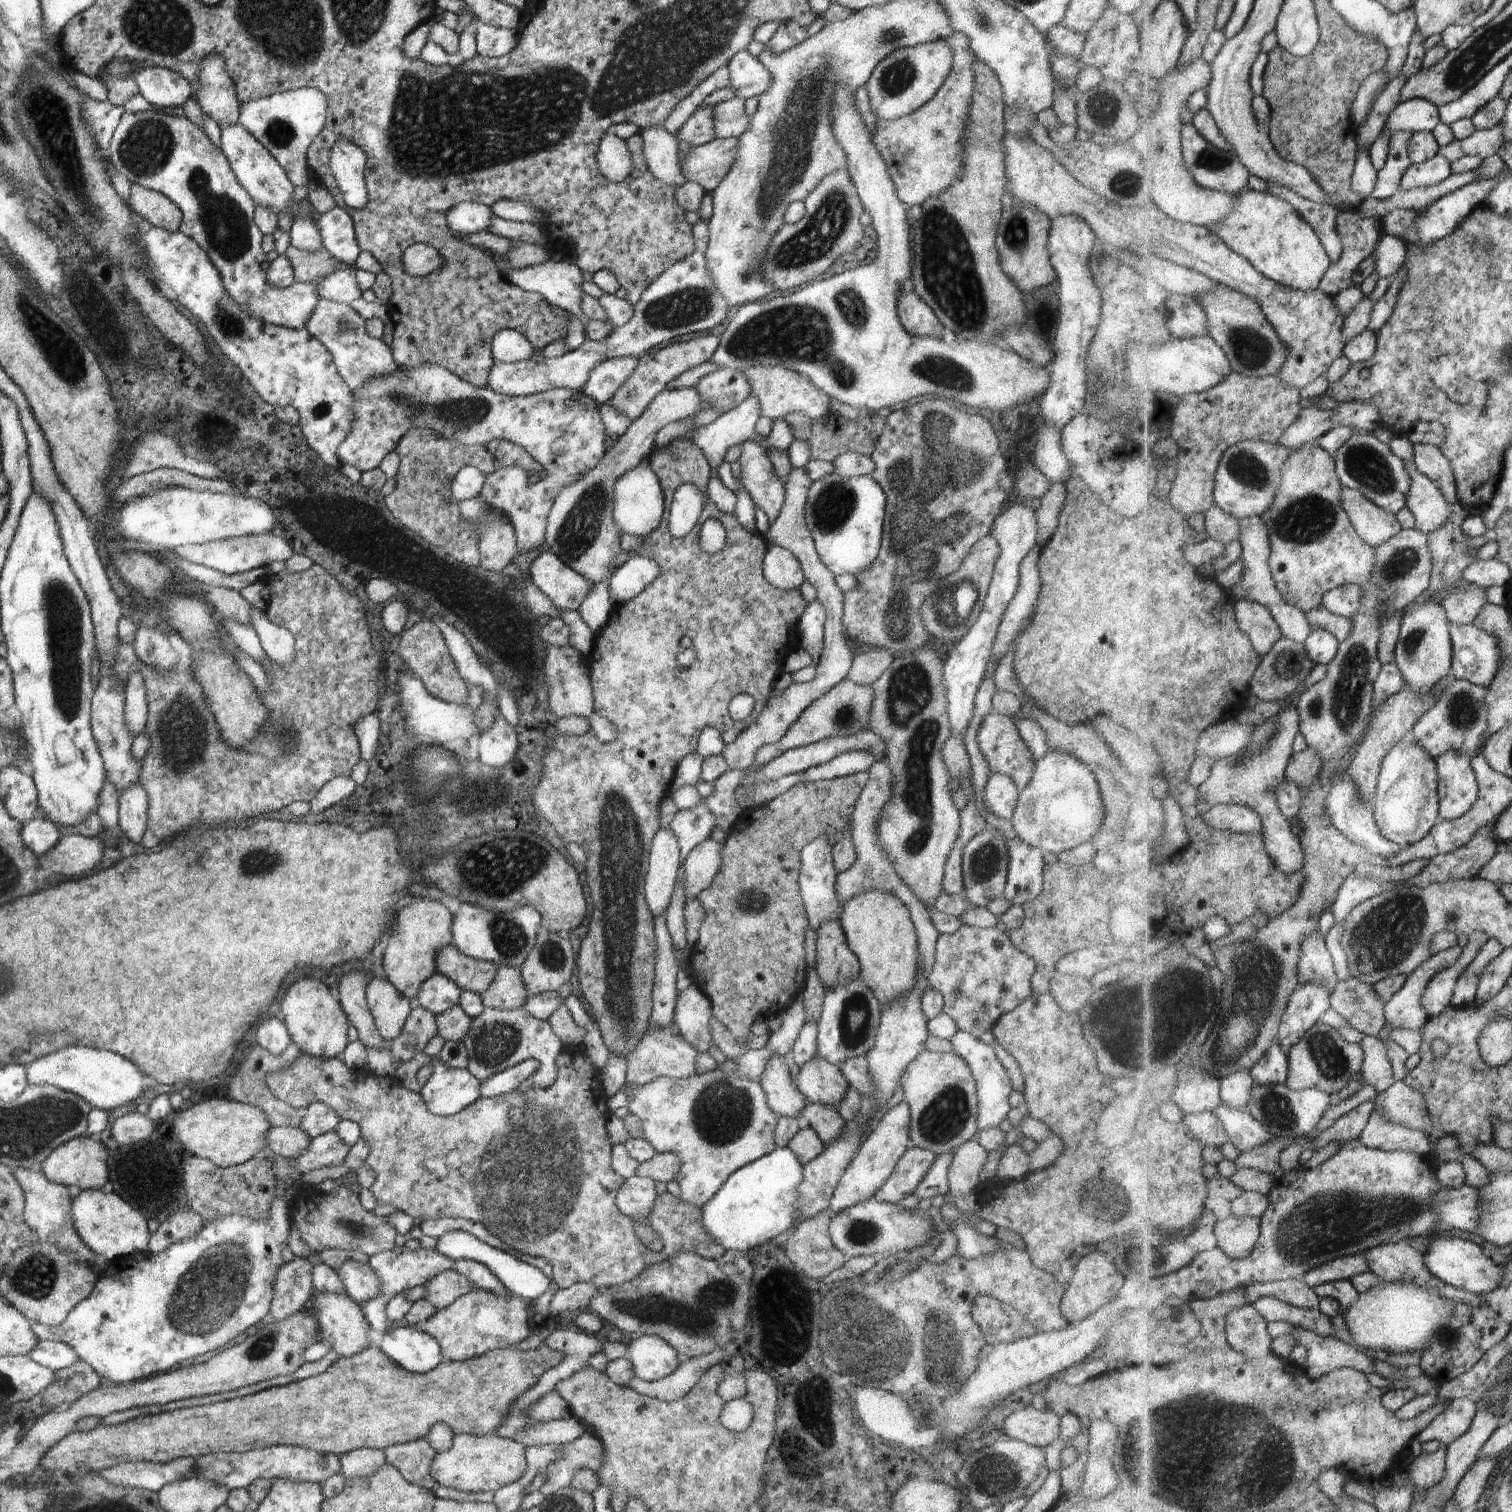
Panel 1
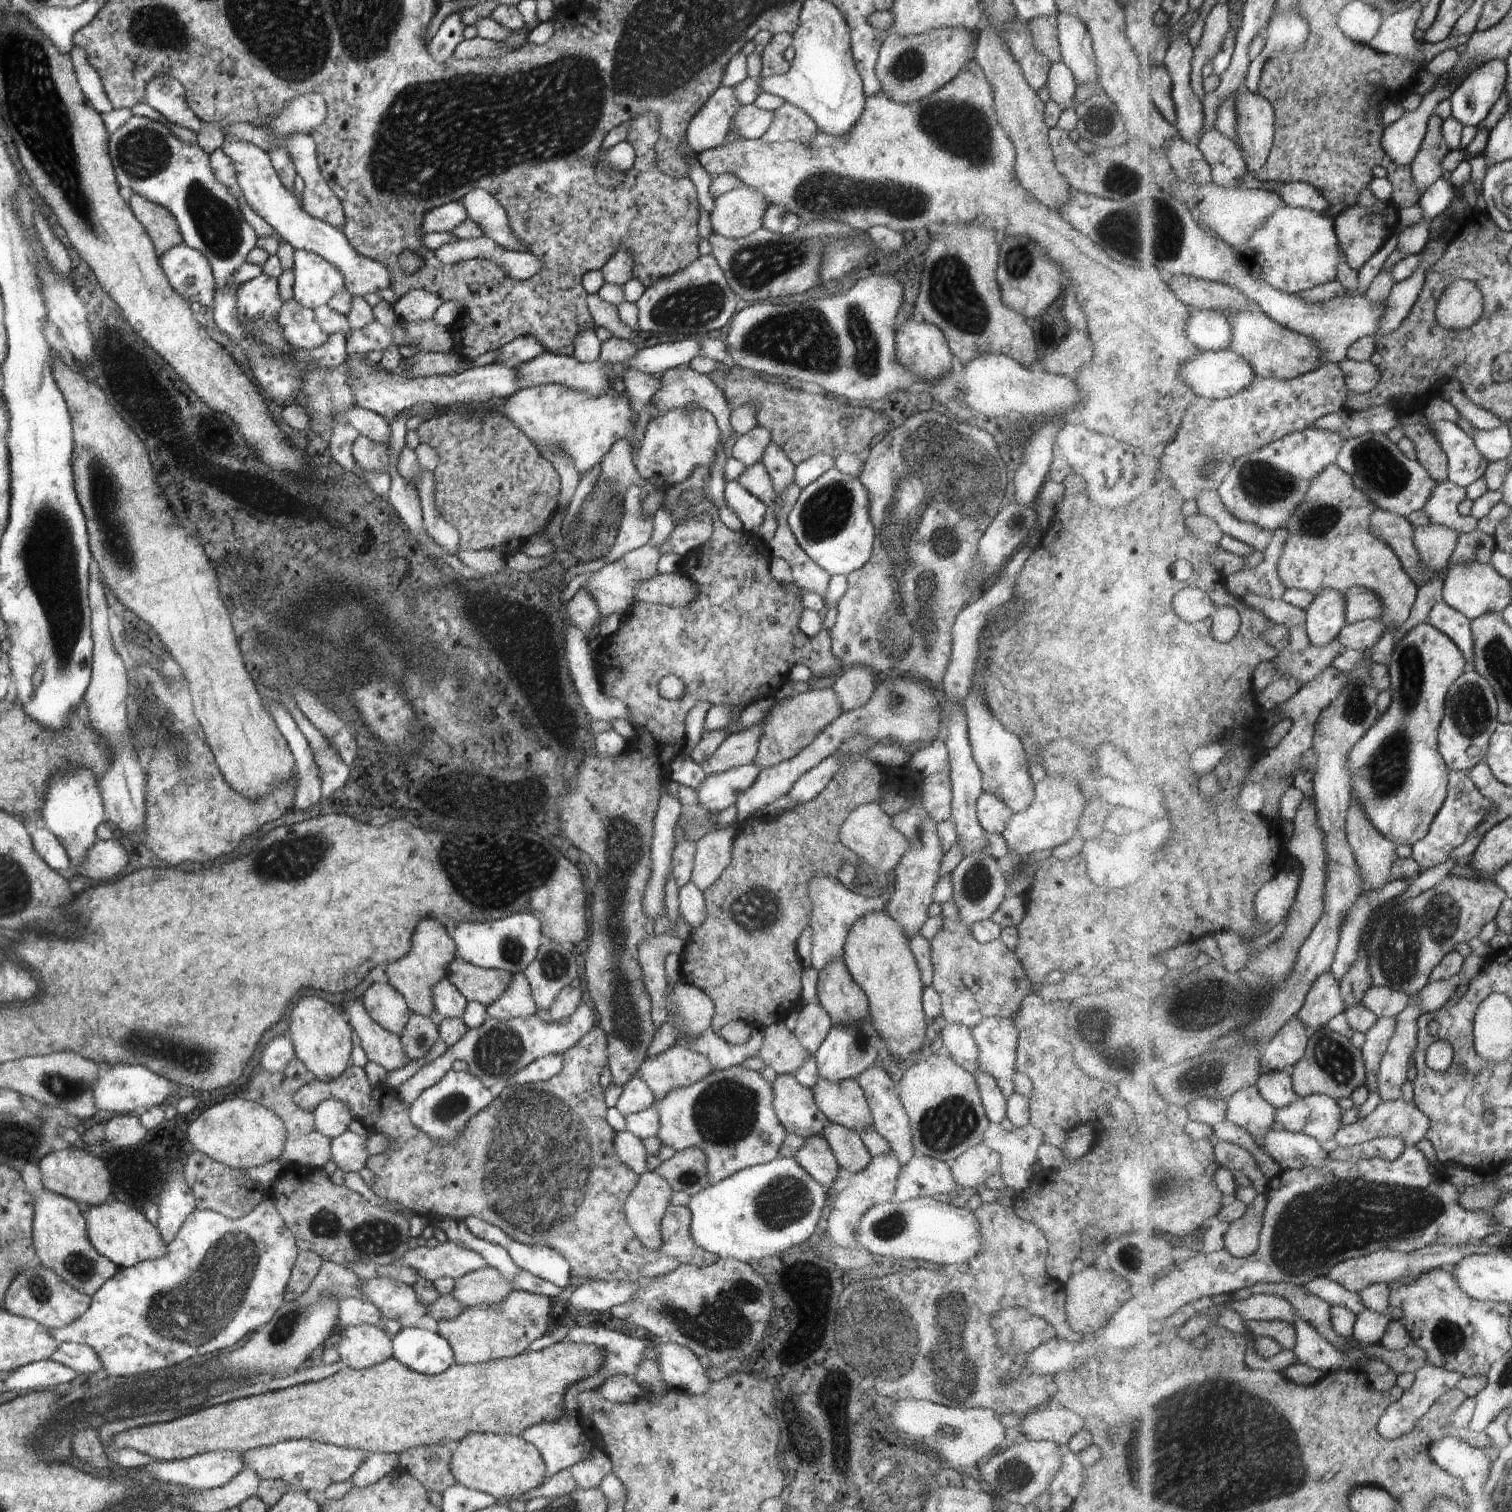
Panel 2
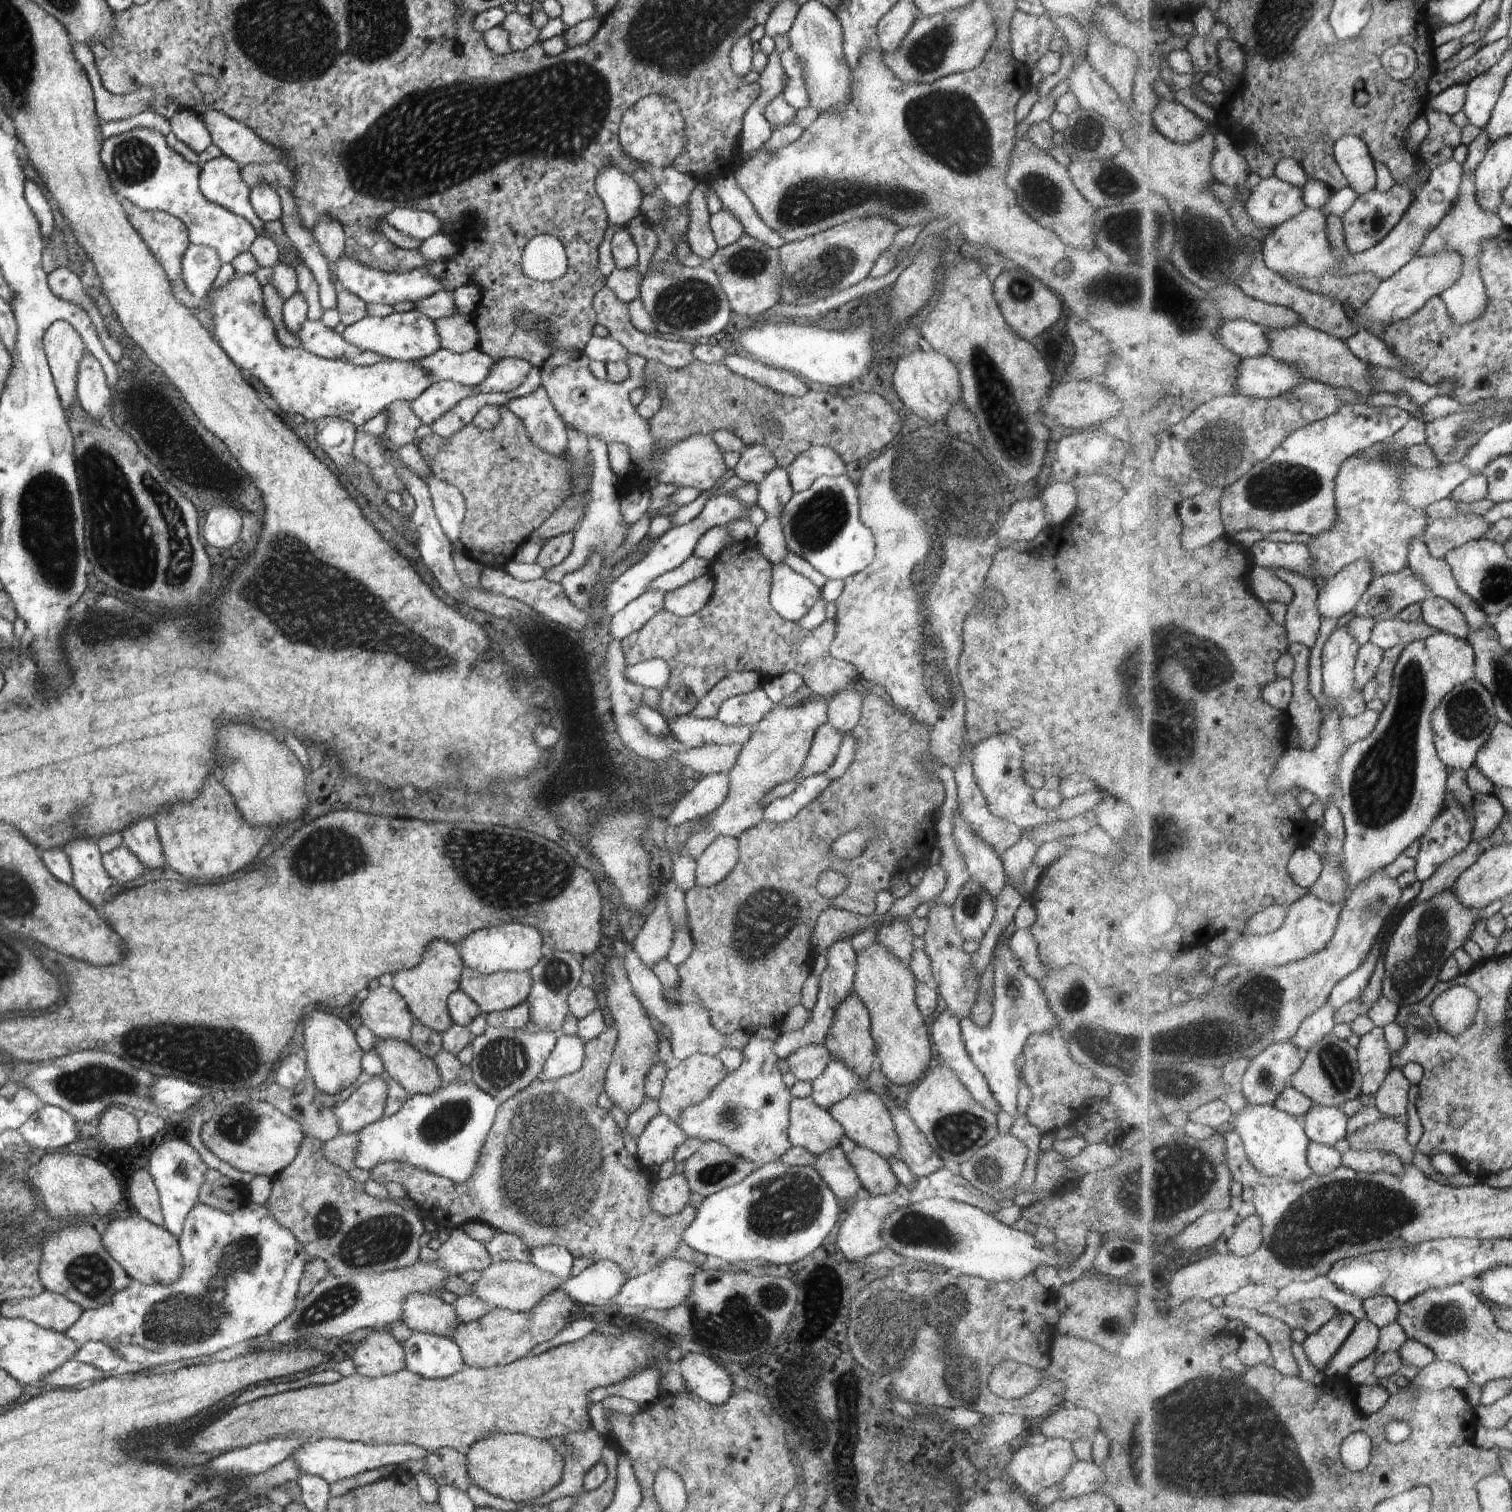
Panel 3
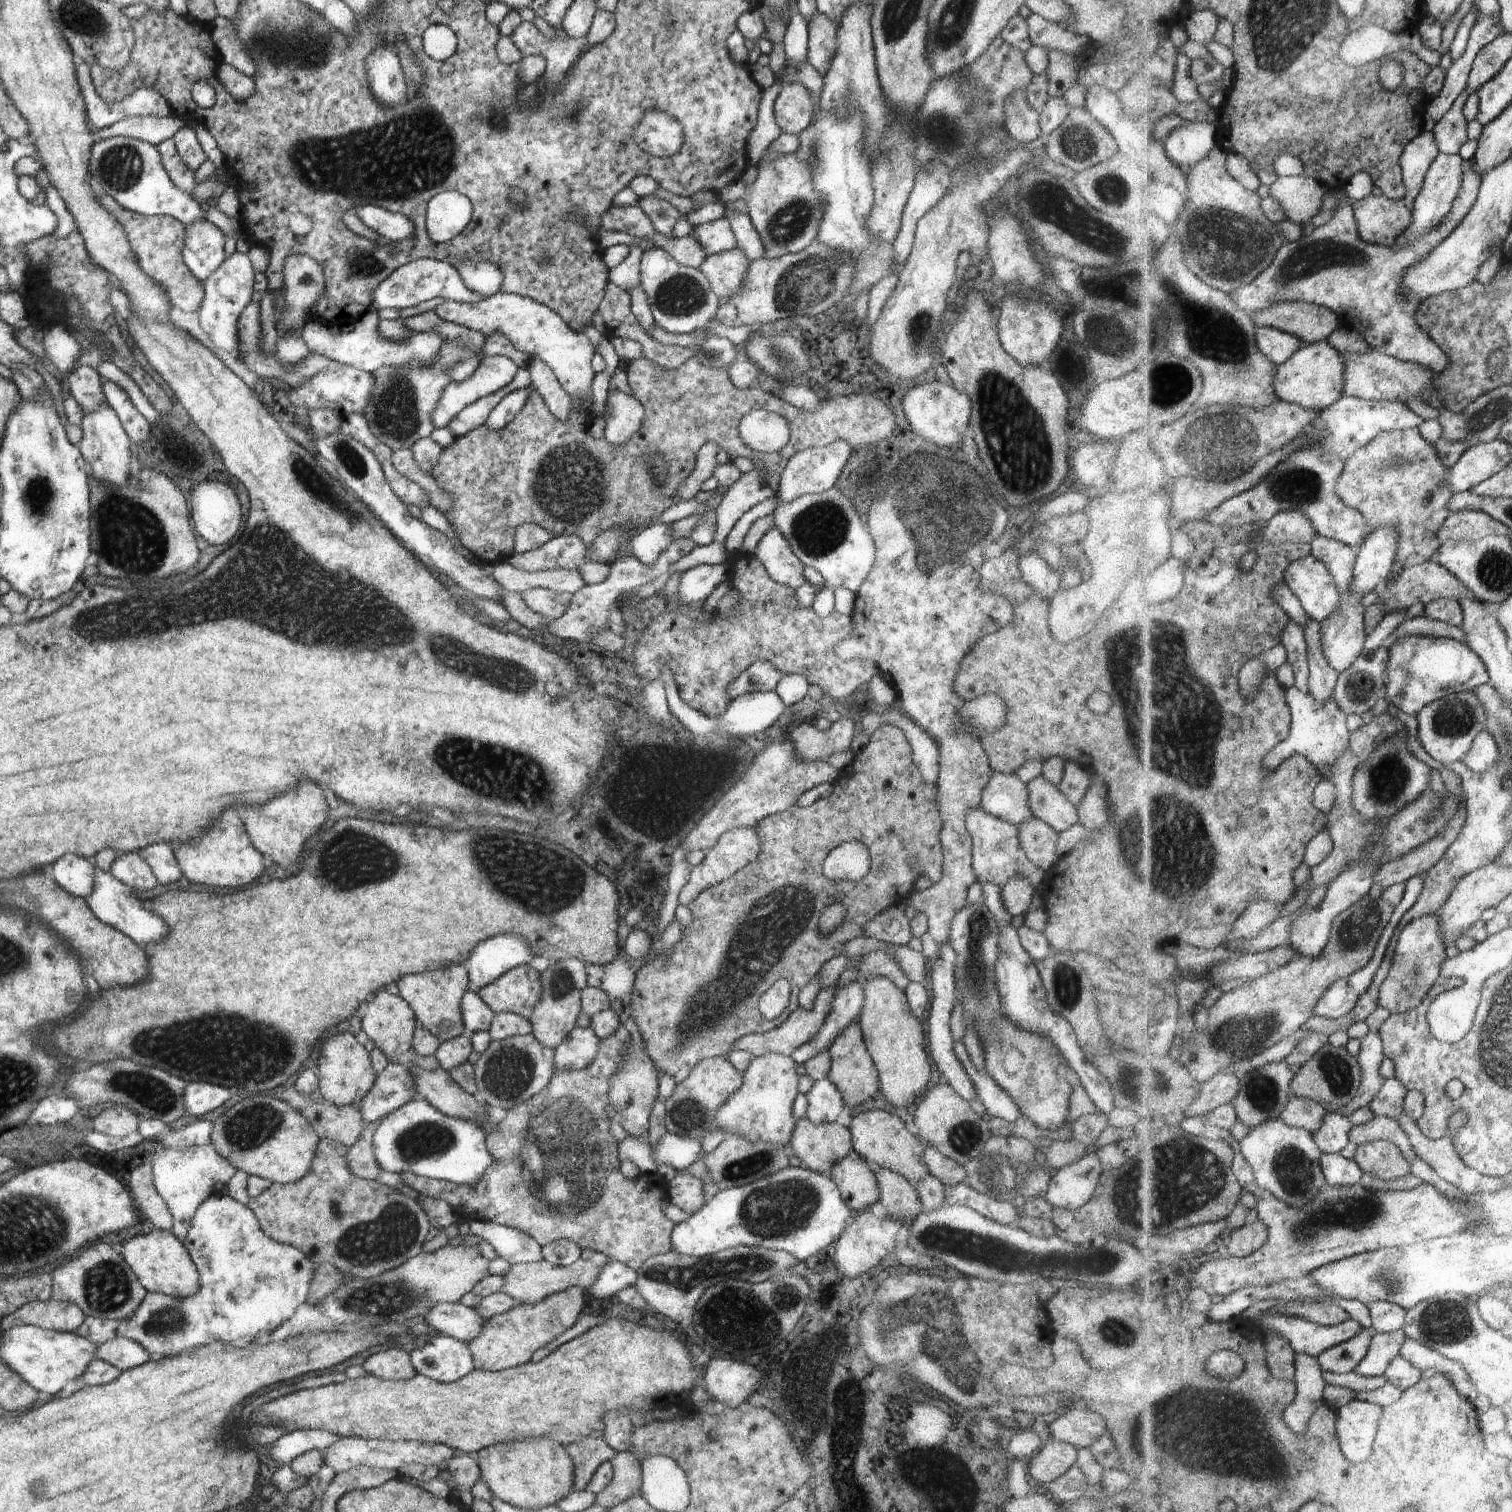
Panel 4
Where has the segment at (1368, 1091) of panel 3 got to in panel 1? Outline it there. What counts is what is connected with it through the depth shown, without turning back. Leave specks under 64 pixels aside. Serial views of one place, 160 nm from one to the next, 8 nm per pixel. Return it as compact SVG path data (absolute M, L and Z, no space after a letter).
M1457 945L1445 951L1437 952L1433 955L1431 960L1423 964L1414 975L1410 975L1406 981L1404 988L1396 993L1391 1001L1386 1005L1385 1011L1387 1016L1387 1029L1389 1034L1397 1030L1414 1030L1422 1029L1429 1022L1431 1016L1424 1010L1423 996L1427 991L1428 985L1434 980L1442 971L1452 968L1464 954L1465 948Z

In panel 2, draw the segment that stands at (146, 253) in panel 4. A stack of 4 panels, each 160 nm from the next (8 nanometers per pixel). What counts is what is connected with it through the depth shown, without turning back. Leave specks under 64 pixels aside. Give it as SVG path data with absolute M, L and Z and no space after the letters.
M137 194L131 196L129 205L152 239L159 257L183 242L179 224L167 208Z

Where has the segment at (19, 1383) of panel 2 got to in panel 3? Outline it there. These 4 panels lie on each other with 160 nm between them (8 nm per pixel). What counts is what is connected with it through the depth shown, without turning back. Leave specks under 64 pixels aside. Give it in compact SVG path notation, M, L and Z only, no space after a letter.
M72 1359L45 1377L42 1385L48 1382L52 1386L59 1386L60 1389L63 1389L78 1386L82 1382L96 1382L100 1379L104 1379L104 1371L91 1364Z

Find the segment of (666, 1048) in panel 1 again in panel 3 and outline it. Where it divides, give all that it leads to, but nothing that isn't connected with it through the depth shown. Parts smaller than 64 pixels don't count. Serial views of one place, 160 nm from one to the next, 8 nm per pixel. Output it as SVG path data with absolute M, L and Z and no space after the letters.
M692 1055L677 1062L674 1068L668 1069L663 1082L663 1091L658 1100L659 1112L666 1115L673 1123L679 1124L684 1109L704 1102L720 1082L728 1076L727 1068L718 1057L708 1055Z

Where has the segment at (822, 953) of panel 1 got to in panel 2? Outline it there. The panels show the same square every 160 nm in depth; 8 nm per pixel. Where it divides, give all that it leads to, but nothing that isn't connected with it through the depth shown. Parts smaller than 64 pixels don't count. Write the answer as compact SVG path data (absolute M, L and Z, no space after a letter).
M835 959L818 976L816 998L834 1027L858 1025L869 1016L867 996L854 982L844 960Z

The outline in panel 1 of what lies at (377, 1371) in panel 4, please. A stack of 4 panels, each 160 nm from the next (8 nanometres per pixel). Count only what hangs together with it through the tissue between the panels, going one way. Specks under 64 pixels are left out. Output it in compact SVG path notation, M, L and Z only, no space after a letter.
M315 1293L308 1307L316 1317L319 1332L328 1342L329 1348L335 1350L341 1357L351 1357L360 1354L368 1346L368 1321L362 1314L360 1305L348 1295L335 1295L332 1293Z

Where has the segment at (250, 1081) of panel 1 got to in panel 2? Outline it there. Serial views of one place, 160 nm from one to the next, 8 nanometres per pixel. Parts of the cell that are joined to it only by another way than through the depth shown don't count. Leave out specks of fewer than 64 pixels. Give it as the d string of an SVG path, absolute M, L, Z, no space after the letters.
M295 1057L295 1059L277 1075L270 1074L262 1066L259 1066L250 1080L248 1090L244 1092L245 1098L253 1100L265 1106L268 1110L275 1112L284 1121L288 1135L306 1136L316 1131L313 1112L305 1111L293 1101L295 1094L301 1087L315 1080L314 1075L304 1066L304 1063L298 1057Z

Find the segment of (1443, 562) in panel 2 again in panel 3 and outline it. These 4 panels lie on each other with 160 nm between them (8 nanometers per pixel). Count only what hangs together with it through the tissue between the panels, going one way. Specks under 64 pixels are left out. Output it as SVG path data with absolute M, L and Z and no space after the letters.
M1457 515L1432 520L1424 539L1437 559L1446 559L1454 549L1484 539L1493 526L1482 515Z

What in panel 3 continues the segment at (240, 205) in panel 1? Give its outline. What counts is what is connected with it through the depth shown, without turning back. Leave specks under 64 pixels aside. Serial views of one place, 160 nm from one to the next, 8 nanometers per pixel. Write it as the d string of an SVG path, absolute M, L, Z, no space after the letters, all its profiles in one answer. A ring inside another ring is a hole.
M152 129L131 131L107 138L100 149L114 192L145 211L164 211L179 218L189 234L189 242L216 249L223 263L250 248L259 235L248 220L204 198L199 187L200 169L171 149L165 137ZM306 319L301 324L301 329L296 334L296 338L302 343L302 348L309 353L361 367L371 367L386 358L377 352L362 350L350 344L342 338L340 333L334 329L329 329L321 320Z

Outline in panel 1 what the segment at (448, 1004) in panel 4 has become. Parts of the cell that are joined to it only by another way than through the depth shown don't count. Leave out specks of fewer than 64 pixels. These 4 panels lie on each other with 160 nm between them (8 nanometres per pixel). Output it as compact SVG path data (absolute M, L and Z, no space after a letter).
M410 897L397 910L396 926L390 931L390 940L383 955L386 979L401 995L416 1004L420 987L437 974L435 958L441 948L452 946L453 918L442 903L426 897Z

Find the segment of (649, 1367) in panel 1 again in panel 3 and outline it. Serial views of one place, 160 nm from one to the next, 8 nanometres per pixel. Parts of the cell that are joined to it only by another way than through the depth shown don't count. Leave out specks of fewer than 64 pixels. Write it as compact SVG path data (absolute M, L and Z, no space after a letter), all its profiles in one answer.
M686 1353L677 1365L687 1382L687 1390L711 1405L723 1405L732 1396L732 1372L703 1353Z

